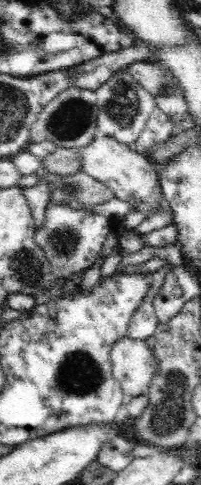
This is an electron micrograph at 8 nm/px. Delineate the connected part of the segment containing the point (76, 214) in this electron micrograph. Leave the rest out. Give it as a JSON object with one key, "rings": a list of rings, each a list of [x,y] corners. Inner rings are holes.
{"rings":[[[65,203],[48,204],[45,209],[44,224],[35,230],[34,239],[52,266],[52,276],[70,279],[74,273],[84,273],[95,263],[108,233],[115,224],[115,221],[101,214],[76,210]]]}

